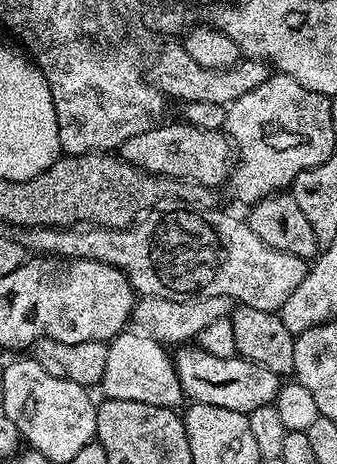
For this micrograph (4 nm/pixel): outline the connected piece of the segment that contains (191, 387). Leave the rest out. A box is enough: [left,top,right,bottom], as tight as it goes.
[173,344,283,414]

